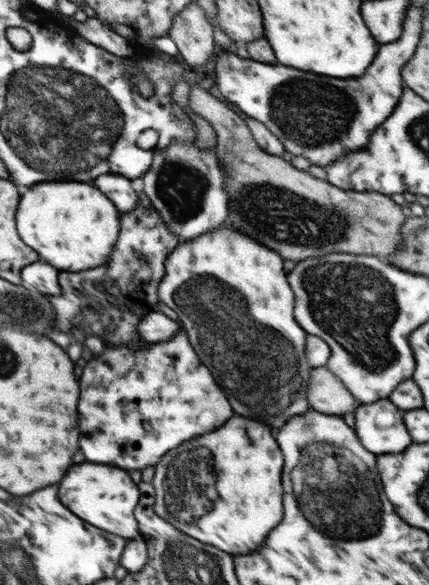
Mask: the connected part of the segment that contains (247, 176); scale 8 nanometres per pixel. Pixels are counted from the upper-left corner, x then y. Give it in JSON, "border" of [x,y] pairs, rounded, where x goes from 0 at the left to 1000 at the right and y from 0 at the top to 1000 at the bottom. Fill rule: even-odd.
{"border":[[[459,133],[452,142],[443,142],[441,174],[452,193],[480,203],[499,224],[503,224],[506,250],[501,263],[506,265],[506,274],[515,279],[520,291],[527,294],[527,328],[531,328],[531,333],[536,335],[536,362],[531,364],[531,373],[524,378],[527,386],[536,386],[543,393],[550,393],[562,400],[571,400],[576,407],[590,409],[597,414],[608,414],[615,421],[620,421],[620,424],[629,424],[629,427],[646,429],[660,444],[671,443],[683,444],[685,448],[695,448],[723,439],[748,439],[758,434],[774,432],[872,436],[881,441],[888,441],[890,444],[897,444],[904,441],[904,438],[909,438],[909,432],[918,432],[918,429],[923,429],[928,414],[942,414],[935,410],[932,386],[939,386],[949,373],[942,368],[942,361],[937,361],[932,350],[928,350],[921,344],[914,344],[909,337],[886,330],[793,323],[769,315],[762,308],[746,308],[744,304],[723,299],[723,296],[716,296],[713,292],[697,291],[692,285],[685,285],[678,277],[667,277],[667,274],[662,274],[657,268],[643,268],[622,263],[618,256],[611,256],[611,253],[601,250],[599,243],[585,232],[585,224],[576,219],[573,209],[564,205],[564,202],[555,198],[550,191],[536,188],[536,185],[531,185],[522,174],[513,174],[513,171],[499,168],[499,164],[494,164],[494,161],[490,161],[483,152],[471,150],[471,140],[464,133]]]}

